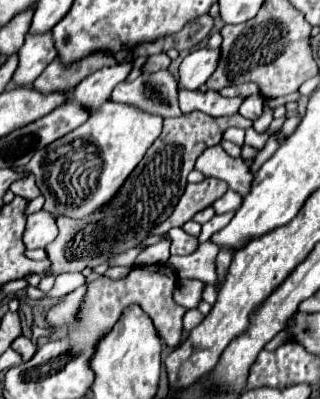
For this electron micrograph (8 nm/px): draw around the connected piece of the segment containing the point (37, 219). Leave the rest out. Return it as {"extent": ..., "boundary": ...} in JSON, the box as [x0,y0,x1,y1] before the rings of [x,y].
{"extent":[24,211,58,249],"boundary":[[[38,211],[26,219],[24,245],[26,245],[26,249],[46,247],[48,243],[54,241],[56,233],[58,233],[58,227],[56,227],[54,217],[46,211]]]}

